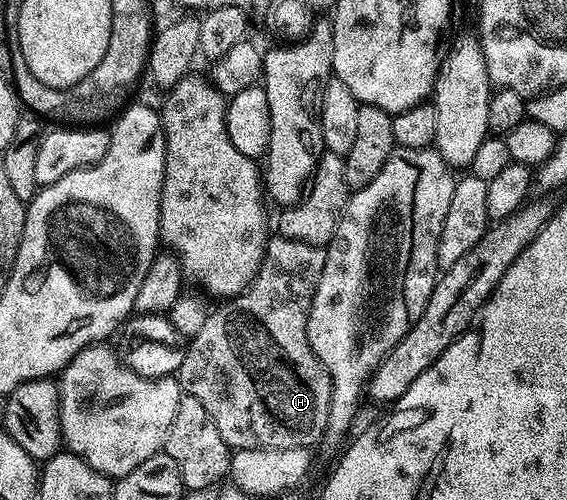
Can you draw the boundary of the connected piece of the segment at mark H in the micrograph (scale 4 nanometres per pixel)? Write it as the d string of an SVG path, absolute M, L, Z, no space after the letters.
M271 235L265 243L262 261L251 284L238 296L223 299L219 303L222 304L219 308L211 307L204 318L204 326L200 328L195 336L189 337L187 344L190 345L185 345L182 361L176 373L178 385L182 388L185 395L196 398L196 402L200 402L200 406L204 406L204 410L208 410L208 418L212 418L212 422L216 422L216 430L220 430L220 438L224 438L224 442L232 450L262 449L264 451L280 451L291 450L297 447L313 449L318 441L321 440L323 433L331 425L330 399L332 398L332 382L330 381L328 370L322 365L320 358L316 358L316 354L308 342L310 307L314 301L316 286L320 282L320 274L324 270L325 261L325 247L317 248L308 242L300 242L287 236Z

